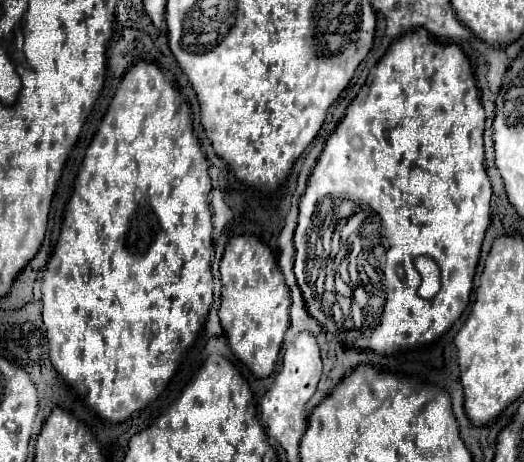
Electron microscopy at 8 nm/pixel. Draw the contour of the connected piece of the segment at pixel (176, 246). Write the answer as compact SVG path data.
M155 61L131 65L85 151L59 241L43 273L49 359L55 371L109 423L125 421L159 397L181 355L205 325L213 305L209 193L209 165L193 135L189 103Z

